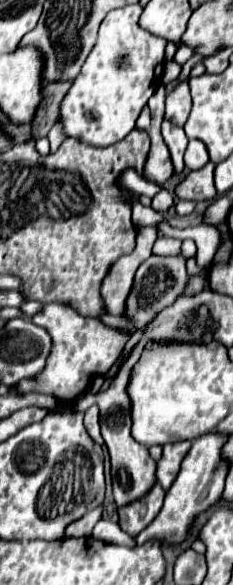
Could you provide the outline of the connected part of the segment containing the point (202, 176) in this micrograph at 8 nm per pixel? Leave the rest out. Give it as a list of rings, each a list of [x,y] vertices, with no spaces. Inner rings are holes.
[[[207,162],[199,170],[191,170],[185,176],[185,180],[177,184],[177,188],[175,188],[177,198],[195,200],[195,202],[213,200],[217,196],[215,186],[213,186],[213,170],[215,170],[215,164],[213,162]]]

